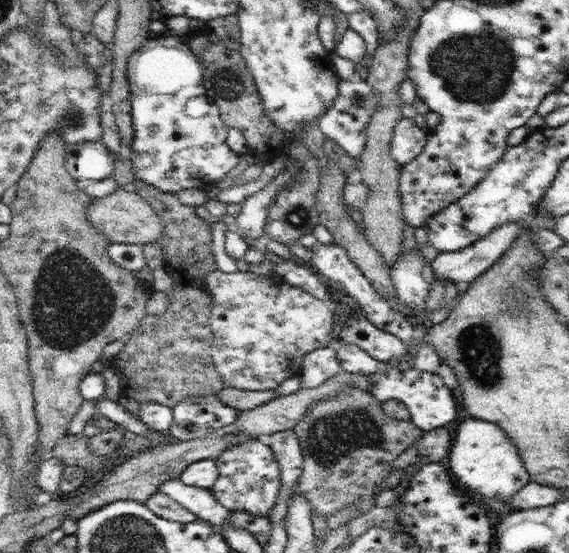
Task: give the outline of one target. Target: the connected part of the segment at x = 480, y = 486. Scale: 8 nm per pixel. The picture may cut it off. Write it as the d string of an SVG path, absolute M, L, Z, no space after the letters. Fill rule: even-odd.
M468 419L459 425L445 462L450 472L453 472L463 485L486 499L494 498L506 503L510 496L526 487L530 481L514 441L510 441L510 437L500 425L482 419Z

